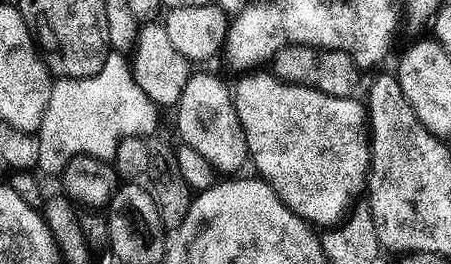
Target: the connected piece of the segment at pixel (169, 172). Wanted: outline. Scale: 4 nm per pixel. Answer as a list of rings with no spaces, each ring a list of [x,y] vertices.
[[[134,135],[132,138],[123,139],[118,144],[114,165],[116,173],[124,182],[138,184],[154,200],[154,208],[158,208],[158,216],[162,220],[165,231],[171,232],[186,220],[190,212],[190,204],[194,192],[182,180],[182,172],[178,172],[178,164],[173,147],[159,142],[156,136],[144,137]]]

